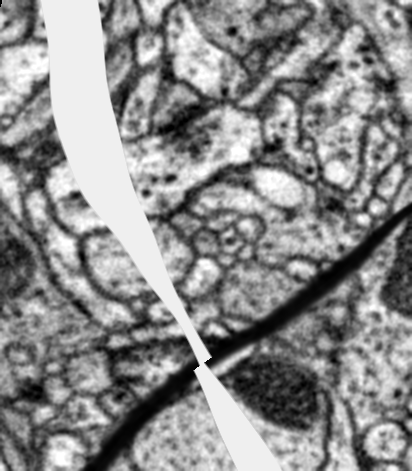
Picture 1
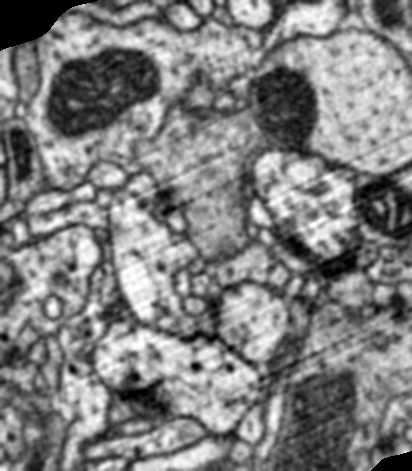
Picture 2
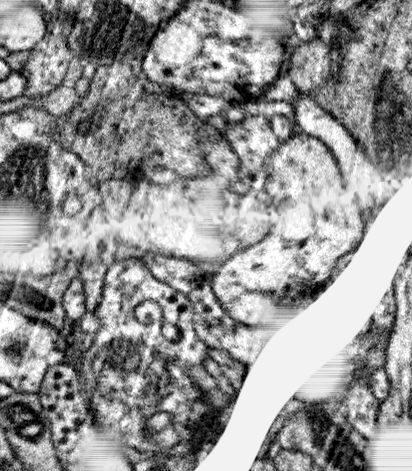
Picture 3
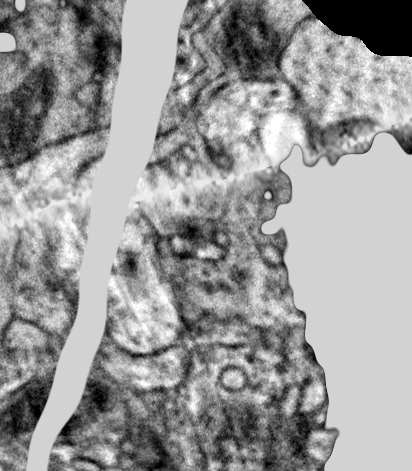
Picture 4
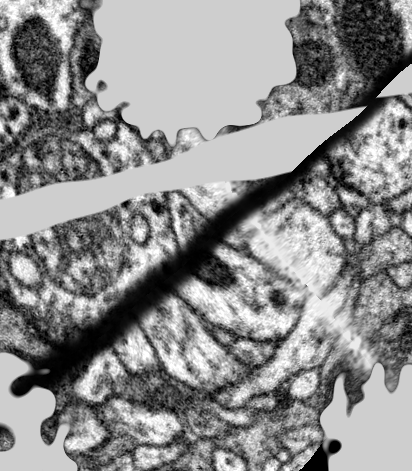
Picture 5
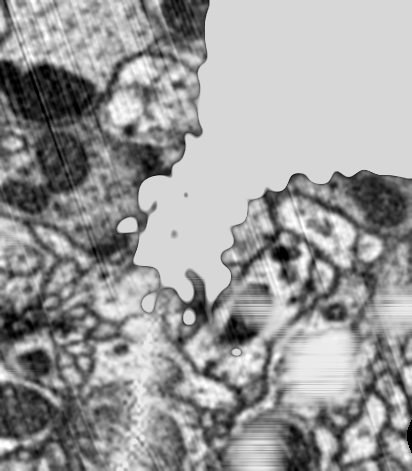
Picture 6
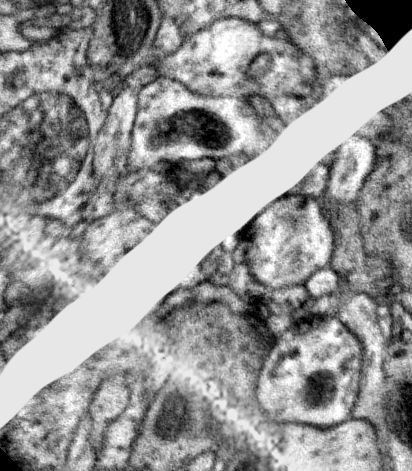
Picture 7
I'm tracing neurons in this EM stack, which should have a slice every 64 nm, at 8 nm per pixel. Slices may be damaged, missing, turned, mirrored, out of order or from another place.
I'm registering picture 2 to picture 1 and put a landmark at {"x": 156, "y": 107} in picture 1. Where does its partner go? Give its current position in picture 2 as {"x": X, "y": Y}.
{"x": 148, "y": 428}

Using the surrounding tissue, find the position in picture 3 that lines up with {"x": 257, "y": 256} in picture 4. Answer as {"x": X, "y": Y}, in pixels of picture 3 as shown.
{"x": 178, "y": 186}

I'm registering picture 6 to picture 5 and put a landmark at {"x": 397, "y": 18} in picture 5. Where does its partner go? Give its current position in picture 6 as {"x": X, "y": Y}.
{"x": 40, "y": 66}

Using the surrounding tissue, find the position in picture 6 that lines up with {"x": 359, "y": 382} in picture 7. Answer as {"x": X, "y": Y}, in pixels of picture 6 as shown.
{"x": 179, "y": 65}

